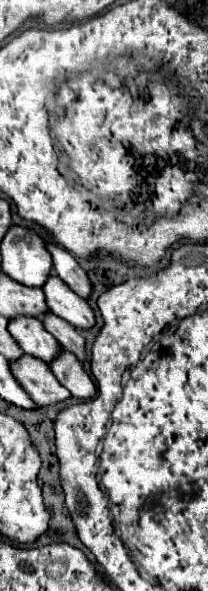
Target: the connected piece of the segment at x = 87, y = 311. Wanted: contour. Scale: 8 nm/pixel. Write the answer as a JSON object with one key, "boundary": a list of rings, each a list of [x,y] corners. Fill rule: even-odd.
{"boundary":[[[56,275],[48,277],[42,291],[46,295],[48,309],[58,317],[64,317],[76,329],[88,329],[94,325],[94,311],[90,305],[80,295],[72,293],[72,289],[68,289],[68,285],[64,285]]]}

